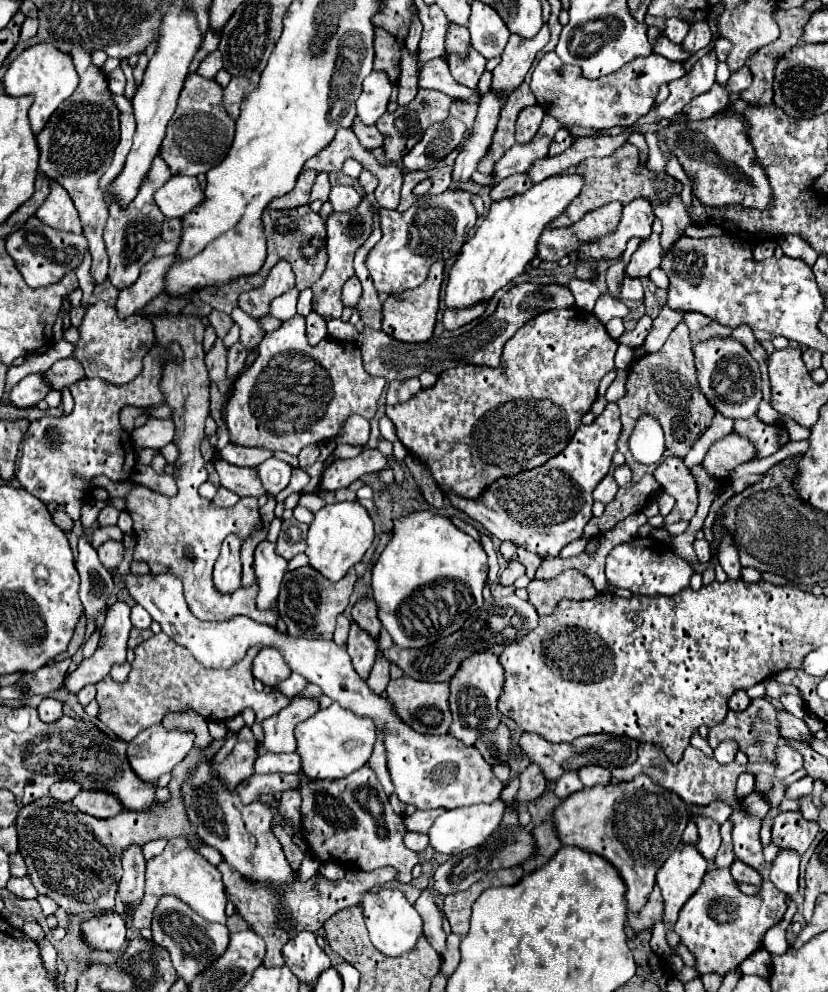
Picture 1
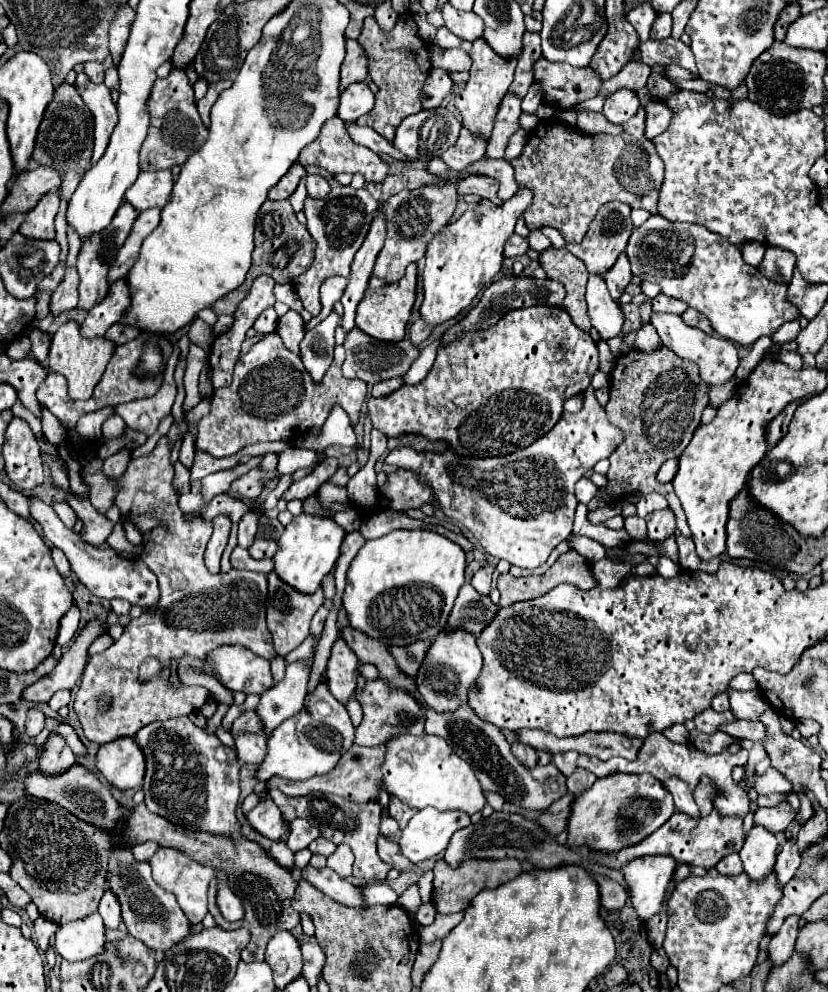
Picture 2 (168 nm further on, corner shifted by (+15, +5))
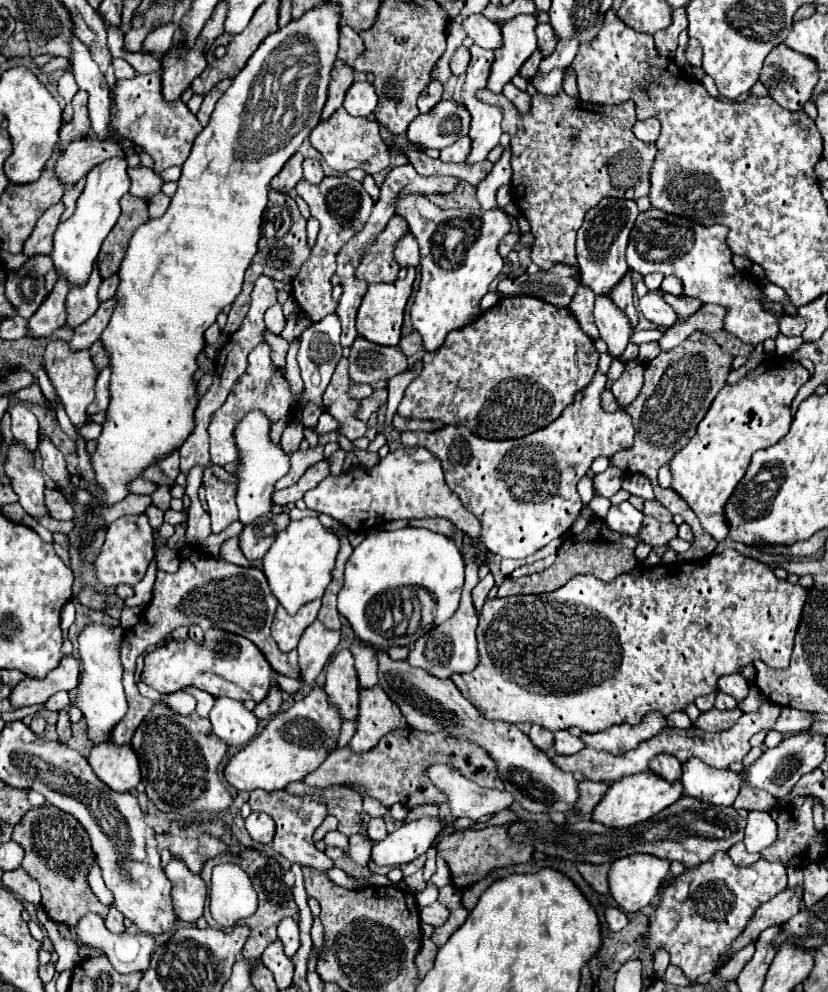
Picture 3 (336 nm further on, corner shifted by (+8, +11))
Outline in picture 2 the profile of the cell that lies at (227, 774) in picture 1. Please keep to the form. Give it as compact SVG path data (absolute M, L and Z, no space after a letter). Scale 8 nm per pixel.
M245 710L233 722L233 734L239 734L239 732L261 732L261 730L263 730L263 726L261 726L261 720L257 718L255 710Z

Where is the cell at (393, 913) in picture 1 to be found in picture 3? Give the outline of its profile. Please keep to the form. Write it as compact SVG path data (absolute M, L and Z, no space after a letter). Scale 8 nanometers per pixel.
M252 790L250 792L250 806L252 810L258 812L266 812L274 818L276 822L276 836L272 840L272 848L276 852L280 852L286 860L290 862L298 862L302 866L310 866L318 872L328 872L334 868L334 862L320 852L314 842L312 842L312 834L314 830L322 824L322 820L326 818L326 808L324 808L324 800L320 800L318 796L290 796L284 790L274 790L274 792L266 792L266 790Z

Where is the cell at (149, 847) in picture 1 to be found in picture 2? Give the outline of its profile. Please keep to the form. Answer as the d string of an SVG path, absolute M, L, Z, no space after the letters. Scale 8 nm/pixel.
M147 841L133 848L133 856L138 862L148 861L158 850L159 845L154 841Z

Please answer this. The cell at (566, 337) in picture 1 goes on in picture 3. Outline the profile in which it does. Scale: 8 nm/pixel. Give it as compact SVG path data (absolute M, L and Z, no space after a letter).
M514 296L502 298L472 324L452 330L442 348L426 352L422 360L422 374L410 382L398 406L402 418L414 418L412 410L418 410L422 420L466 426L486 440L510 440L554 422L574 394L590 384L600 354L570 310L532 296Z

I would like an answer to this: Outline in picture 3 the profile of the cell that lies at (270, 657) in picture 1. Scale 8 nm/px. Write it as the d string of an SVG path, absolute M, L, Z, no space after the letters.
M218 628L204 634L204 644L198 646L190 638L186 642L170 640L166 646L150 652L144 658L142 676L146 684L160 694L178 692L182 686L196 686L212 696L228 696L234 700L260 702L272 688L272 666L266 656L248 638L238 634L220 632Z

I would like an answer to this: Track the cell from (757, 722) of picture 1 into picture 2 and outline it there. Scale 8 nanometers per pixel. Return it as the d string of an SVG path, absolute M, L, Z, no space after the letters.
M705 708L701 714L697 714L697 718L693 718L697 730L705 732L705 734L713 734L717 732L717 726L733 722L735 716L727 710L727 712L715 712L713 708Z

